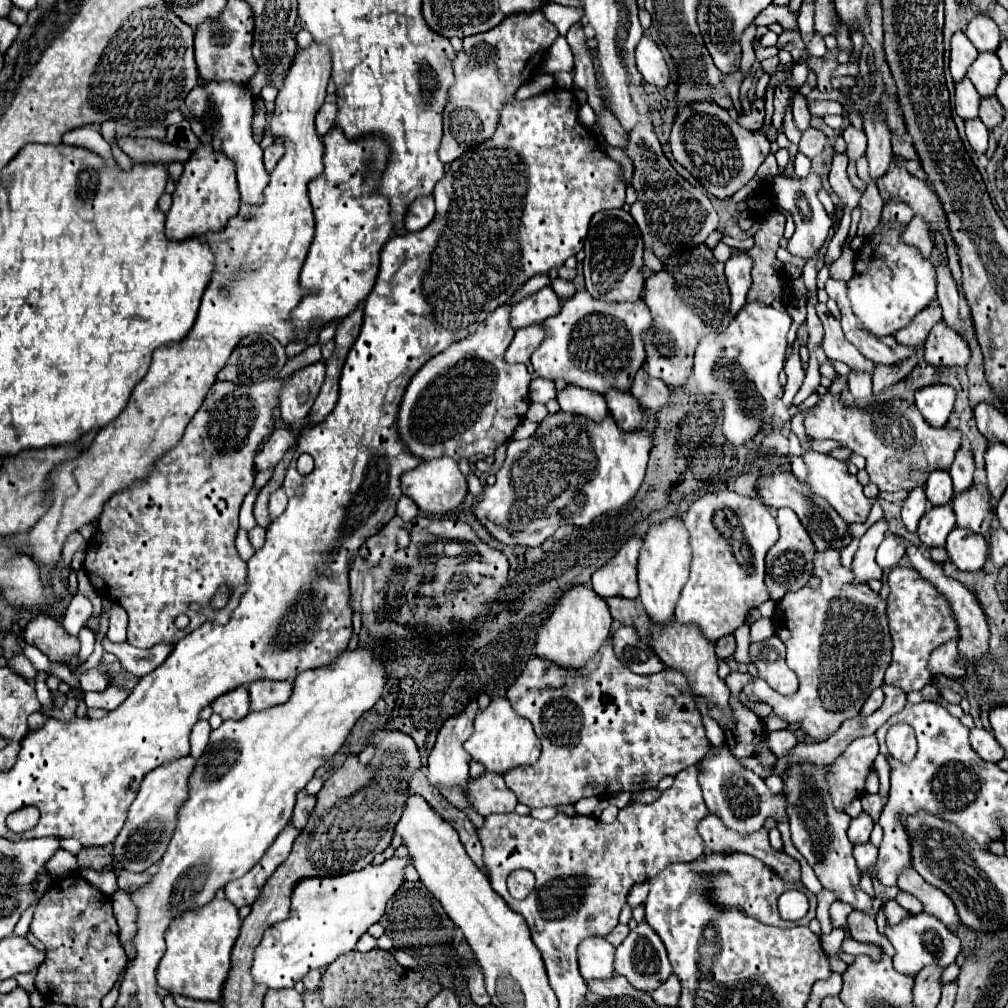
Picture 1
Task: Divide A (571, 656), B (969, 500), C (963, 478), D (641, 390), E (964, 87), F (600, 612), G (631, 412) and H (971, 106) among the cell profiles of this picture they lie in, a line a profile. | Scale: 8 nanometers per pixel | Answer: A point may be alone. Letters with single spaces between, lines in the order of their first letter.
A F
B
C
D
E H
G

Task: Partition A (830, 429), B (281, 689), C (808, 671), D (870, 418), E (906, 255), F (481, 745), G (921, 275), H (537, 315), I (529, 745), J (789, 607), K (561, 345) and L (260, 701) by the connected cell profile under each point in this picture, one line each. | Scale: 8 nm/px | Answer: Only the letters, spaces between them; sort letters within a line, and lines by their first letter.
A D
B L
C J
E G
F I
H
K

